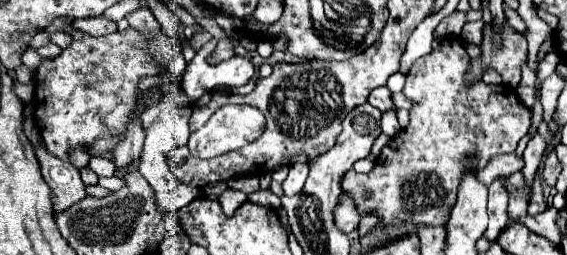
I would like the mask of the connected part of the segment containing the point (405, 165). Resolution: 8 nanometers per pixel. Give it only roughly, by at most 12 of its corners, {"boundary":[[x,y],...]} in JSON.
{"boundary":[[459,37],[435,39],[403,93],[411,123],[369,175],[361,215],[445,225],[465,169],[531,125],[515,89],[467,83]]}

